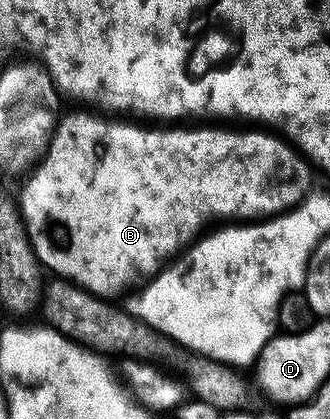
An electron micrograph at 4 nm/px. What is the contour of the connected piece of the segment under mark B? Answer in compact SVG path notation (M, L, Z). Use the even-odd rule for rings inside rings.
M83 108L75 109L79 110L65 115L64 118L62 115L55 133L47 143L47 149L44 150L41 161L30 171L31 179L19 190L17 209L22 217L23 228L27 232L30 244L35 249L36 256L39 257L40 266L46 268L50 273L52 270L55 273L52 275L58 276L60 279L74 282L76 286L82 286L88 295L115 294L118 290L125 289L126 286L134 287L135 278L147 280L158 274L168 260L174 259L180 251L190 246L212 224L218 223L220 220L262 220L282 214L298 206L312 189L312 167L309 165L308 159L304 158L294 146L274 133L264 132L259 128L247 128L247 131L226 130L223 127L226 125L223 124L199 124L196 125L199 126L196 130L156 128L154 125L140 124L135 120L116 120L114 117L100 116L98 113L88 112Z

